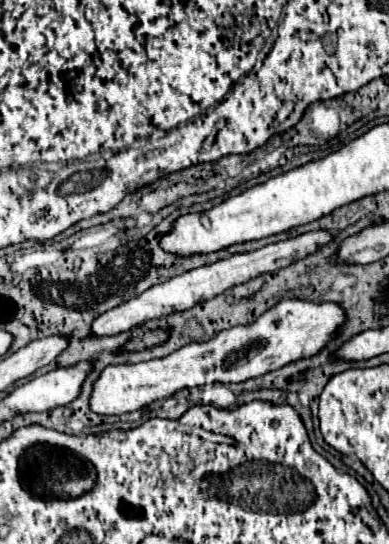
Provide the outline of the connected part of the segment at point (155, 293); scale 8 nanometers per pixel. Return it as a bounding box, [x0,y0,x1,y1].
[92,230,332,336]

